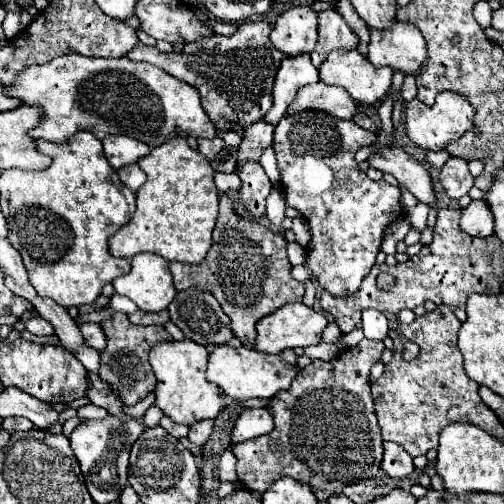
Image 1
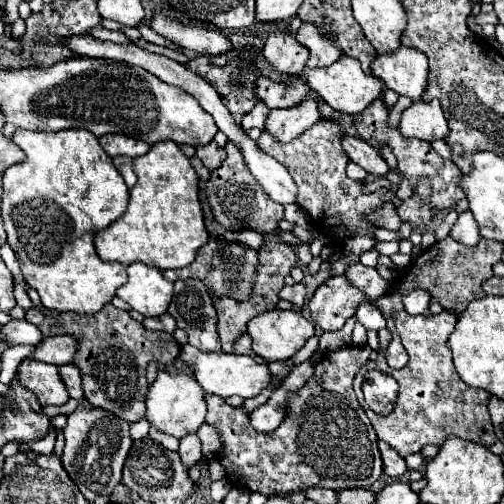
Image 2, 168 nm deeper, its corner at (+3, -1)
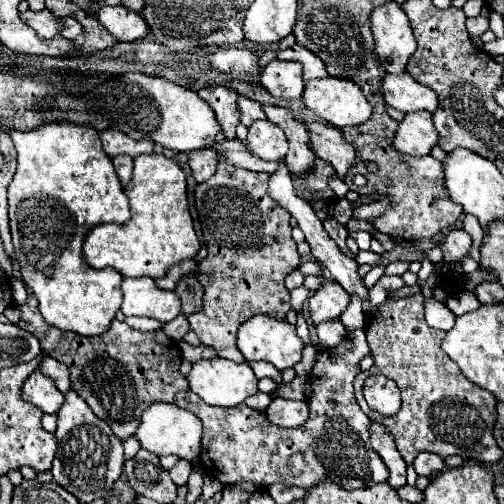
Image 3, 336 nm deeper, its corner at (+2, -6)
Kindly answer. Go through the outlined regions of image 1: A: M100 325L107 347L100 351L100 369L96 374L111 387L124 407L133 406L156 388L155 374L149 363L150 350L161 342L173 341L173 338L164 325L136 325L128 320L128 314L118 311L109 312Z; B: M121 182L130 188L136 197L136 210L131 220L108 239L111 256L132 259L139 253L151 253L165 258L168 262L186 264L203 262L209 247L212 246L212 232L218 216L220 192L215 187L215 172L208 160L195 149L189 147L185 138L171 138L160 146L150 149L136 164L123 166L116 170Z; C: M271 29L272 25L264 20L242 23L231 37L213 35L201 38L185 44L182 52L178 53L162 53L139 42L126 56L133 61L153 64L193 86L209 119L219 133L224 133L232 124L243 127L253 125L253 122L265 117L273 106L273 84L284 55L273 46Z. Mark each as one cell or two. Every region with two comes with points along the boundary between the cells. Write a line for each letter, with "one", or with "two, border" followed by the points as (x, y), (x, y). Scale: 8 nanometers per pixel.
A: one
B: two, border (137, 163), (145, 175), (145, 181), (136, 190), (136, 193)
C: one

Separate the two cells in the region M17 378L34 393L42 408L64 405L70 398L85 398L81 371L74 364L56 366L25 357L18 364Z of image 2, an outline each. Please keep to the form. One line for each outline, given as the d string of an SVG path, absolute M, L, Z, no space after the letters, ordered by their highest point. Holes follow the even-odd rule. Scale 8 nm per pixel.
M25 357L18 364L17 378L34 393L42 408L47 405L64 405L70 399L66 384L59 372L59 366Z
M74 364L59 366L60 375L66 384L70 398L79 400L85 398L85 391L82 387L82 375L80 369Z

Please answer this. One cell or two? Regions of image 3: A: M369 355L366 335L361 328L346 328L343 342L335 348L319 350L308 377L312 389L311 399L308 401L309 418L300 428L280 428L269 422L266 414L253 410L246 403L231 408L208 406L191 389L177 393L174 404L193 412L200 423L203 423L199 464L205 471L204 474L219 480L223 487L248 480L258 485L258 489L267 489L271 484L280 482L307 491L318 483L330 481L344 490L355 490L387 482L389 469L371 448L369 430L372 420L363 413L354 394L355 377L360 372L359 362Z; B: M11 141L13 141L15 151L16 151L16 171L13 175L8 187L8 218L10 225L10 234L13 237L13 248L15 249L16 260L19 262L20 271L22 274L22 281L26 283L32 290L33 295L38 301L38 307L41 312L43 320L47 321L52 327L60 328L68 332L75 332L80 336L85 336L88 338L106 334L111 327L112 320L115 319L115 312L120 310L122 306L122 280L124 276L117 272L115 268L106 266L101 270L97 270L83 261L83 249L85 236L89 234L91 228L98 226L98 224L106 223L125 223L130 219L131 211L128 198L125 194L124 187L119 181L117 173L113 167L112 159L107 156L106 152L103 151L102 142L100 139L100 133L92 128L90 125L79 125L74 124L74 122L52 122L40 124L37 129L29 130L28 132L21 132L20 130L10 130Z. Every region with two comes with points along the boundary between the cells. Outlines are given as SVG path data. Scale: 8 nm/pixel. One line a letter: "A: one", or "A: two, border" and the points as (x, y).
A: one
B: one

